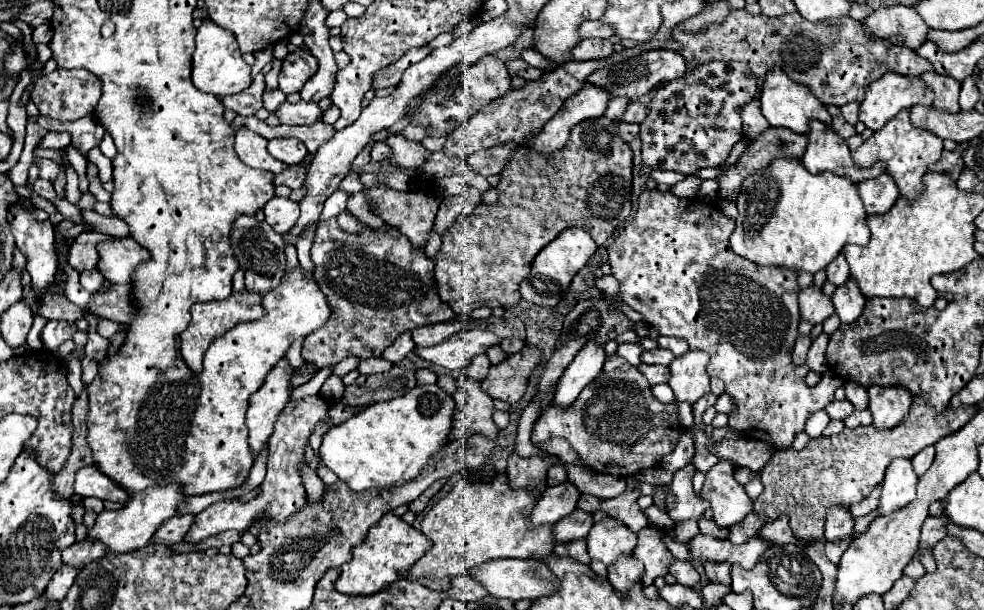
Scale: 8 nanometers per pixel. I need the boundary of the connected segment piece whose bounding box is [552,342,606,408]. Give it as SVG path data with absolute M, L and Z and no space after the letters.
M590 342L590 346L584 346L582 354L578 354L574 362L570 362L570 366L566 368L566 374L562 374L562 378L558 380L552 402L562 408L570 406L578 398L582 388L590 384L602 372L604 360L606 356L602 346L594 342Z

